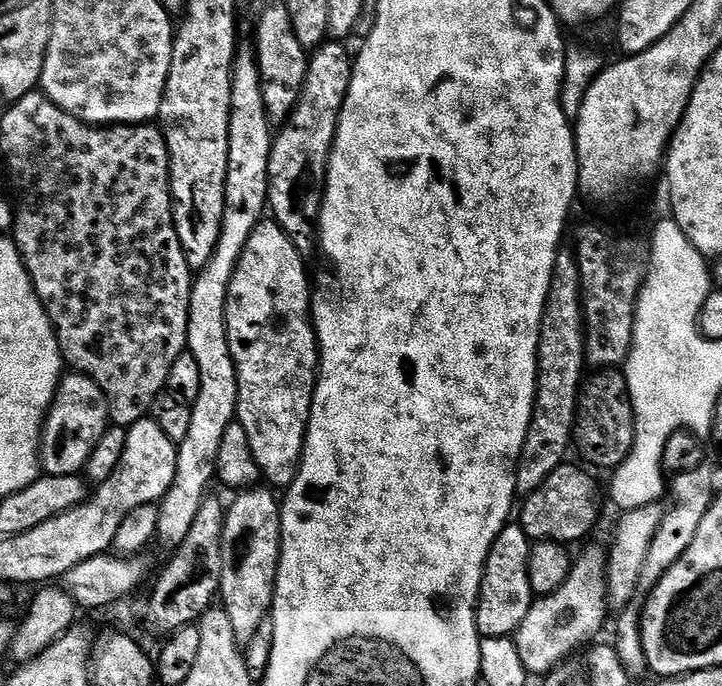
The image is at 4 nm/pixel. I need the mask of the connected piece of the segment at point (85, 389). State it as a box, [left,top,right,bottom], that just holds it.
[39,370,110,474]

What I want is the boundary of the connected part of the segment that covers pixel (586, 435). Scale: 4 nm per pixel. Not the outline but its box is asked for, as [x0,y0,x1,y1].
[574,368,636,466]

